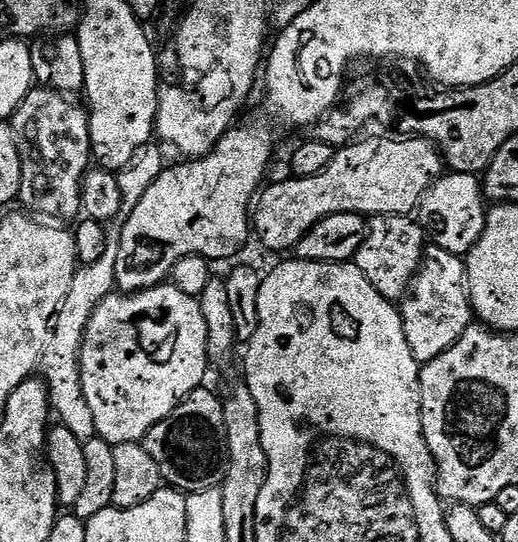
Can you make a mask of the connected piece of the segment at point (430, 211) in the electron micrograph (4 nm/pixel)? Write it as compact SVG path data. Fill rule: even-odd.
M447 172L440 176L421 196L417 221L424 235L434 245L445 248L445 252L465 256L481 240L485 228L488 207L485 203L482 181L473 174Z

